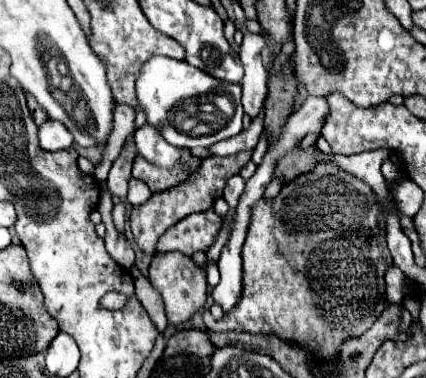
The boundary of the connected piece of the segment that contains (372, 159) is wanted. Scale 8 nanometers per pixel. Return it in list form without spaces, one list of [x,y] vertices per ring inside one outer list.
[[[318,148],[315,151],[316,157],[321,162],[336,163],[340,169],[352,173],[354,177],[358,177],[360,181],[368,183],[372,187],[372,191],[376,195],[380,195],[380,201],[384,207],[388,207],[388,185],[386,185],[386,179],[382,177],[382,163],[390,157],[390,151],[386,149],[378,149],[378,151],[368,151],[368,153],[358,153],[358,155],[350,155],[350,157],[344,157],[344,155],[332,155],[332,153],[322,153]]]

